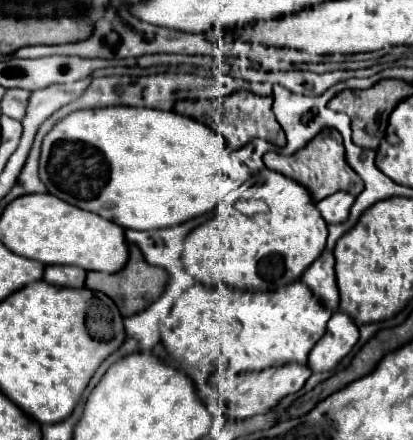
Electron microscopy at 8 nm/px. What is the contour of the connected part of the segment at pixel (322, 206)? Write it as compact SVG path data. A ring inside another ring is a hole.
M341 191L341 193L333 193L333 197L325 197L325 201L319 201L317 209L329 225L337 225L347 221L353 203L355 203L355 195L349 191Z

